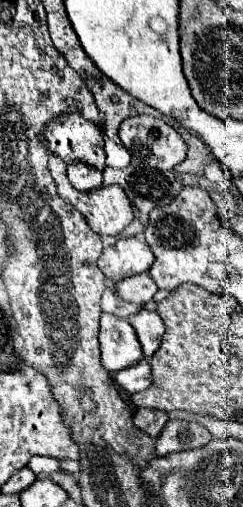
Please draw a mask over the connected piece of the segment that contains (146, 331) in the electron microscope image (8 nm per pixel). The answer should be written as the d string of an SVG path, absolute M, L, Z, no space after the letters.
M142 308L138 314L130 316L128 322L136 328L136 334L138 334L138 340L142 344L144 356L152 358L152 354L158 350L158 346L162 342L162 336L164 336L164 320L160 318L158 312Z

